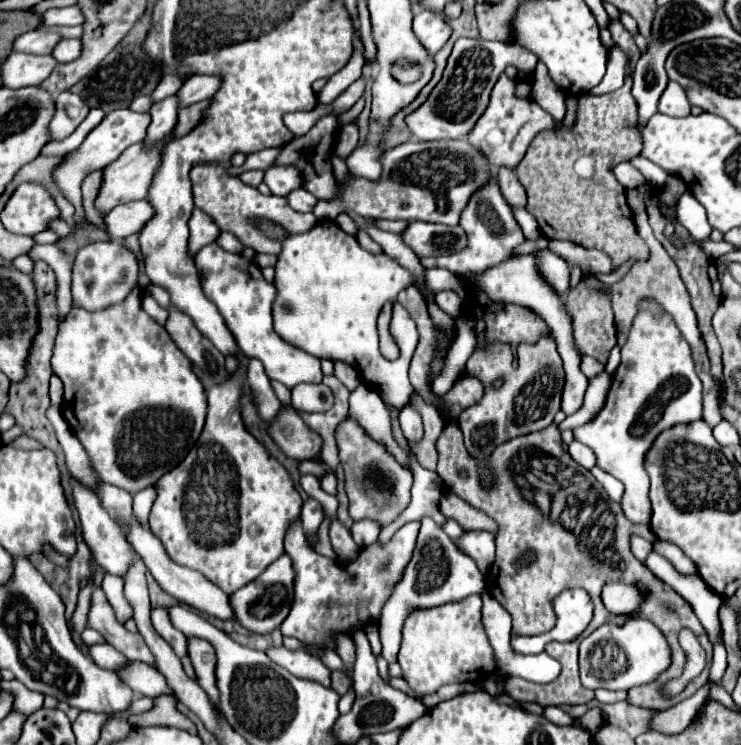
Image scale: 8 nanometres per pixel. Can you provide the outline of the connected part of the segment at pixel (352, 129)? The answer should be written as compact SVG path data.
M346 124L338 132L338 142L336 142L336 154L338 158L346 160L348 154L358 146L358 126L356 124Z

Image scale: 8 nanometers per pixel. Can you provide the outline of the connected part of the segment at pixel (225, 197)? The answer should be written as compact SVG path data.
M196 164L190 170L190 180L192 180L192 192L194 192L194 206L196 208L210 214L220 230L234 234L248 248L256 248L258 242L266 242L266 254L278 256L280 250L282 250L282 244L278 240L266 236L260 228L256 228L256 224L254 224L256 218L266 218L268 222L284 228L286 234L308 232L318 222L312 212L300 214L300 212L290 208L286 198L280 198L280 196L274 196L274 194L270 194L270 196L260 194L256 188L242 184L242 180L238 176L230 176L226 172L226 168L218 166L218 164Z

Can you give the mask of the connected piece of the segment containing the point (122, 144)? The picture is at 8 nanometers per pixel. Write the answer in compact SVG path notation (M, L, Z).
M122 108L122 110L112 110L110 114L106 114L106 118L86 136L86 140L82 142L80 148L76 148L74 152L66 154L64 164L60 164L60 168L56 168L56 184L60 186L60 190L64 192L64 196L68 200L72 200L72 204L78 208L82 206L82 194L80 194L80 184L84 180L84 176L92 170L100 170L104 166L108 166L110 162L118 160L118 156L132 144L142 142L146 138L146 130L150 124L150 114L138 114L132 112L130 108Z

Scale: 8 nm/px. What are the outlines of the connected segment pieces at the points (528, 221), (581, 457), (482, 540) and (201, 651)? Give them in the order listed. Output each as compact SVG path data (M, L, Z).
M510 206L510 208L512 208L512 212L514 212L518 224L522 226L522 232L524 232L526 240L536 240L536 238L540 236L540 230L538 230L538 222L536 222L536 218L534 218L526 208L514 208L514 206Z
M576 440L570 444L570 456L572 456L580 466L584 466L586 470L590 470L590 468L596 466L596 456L594 456L594 452L592 452L588 446L584 446L584 444L576 442Z
M464 532L464 536L456 540L456 544L476 562L482 573L487 573L495 560L495 536L490 532Z
M188 636L188 656L192 660L198 684L208 694L212 706L218 708L220 692L218 692L218 686L216 686L216 674L214 674L214 670L216 670L216 652L214 652L212 644L208 644L208 640L204 640L204 638Z

